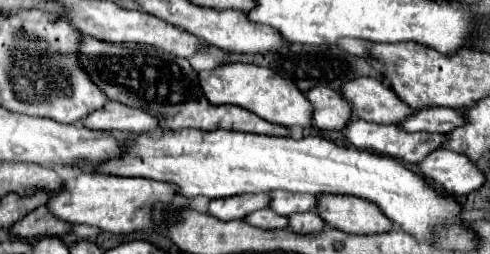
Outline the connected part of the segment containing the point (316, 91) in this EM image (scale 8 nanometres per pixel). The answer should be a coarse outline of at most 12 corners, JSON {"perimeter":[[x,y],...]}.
{"perimeter":[[314,87],[314,127],[340,131],[352,107],[340,91]]}

